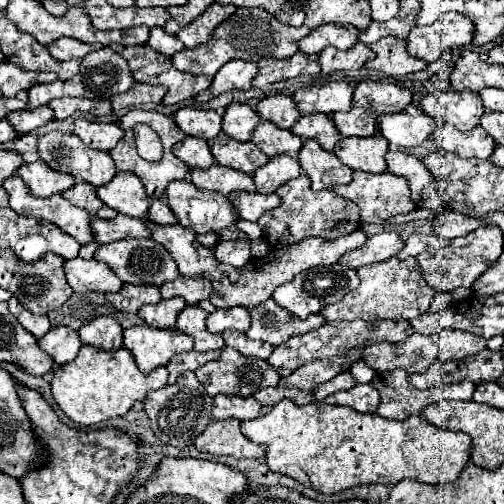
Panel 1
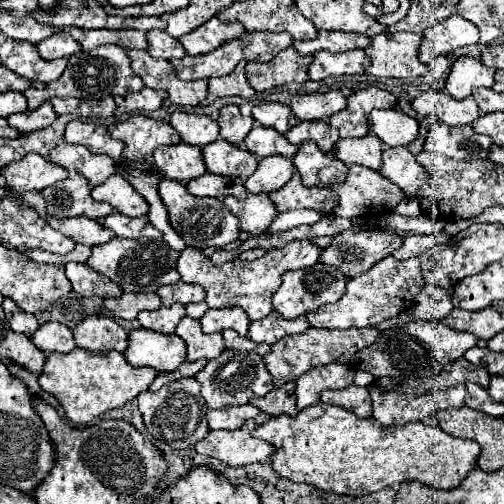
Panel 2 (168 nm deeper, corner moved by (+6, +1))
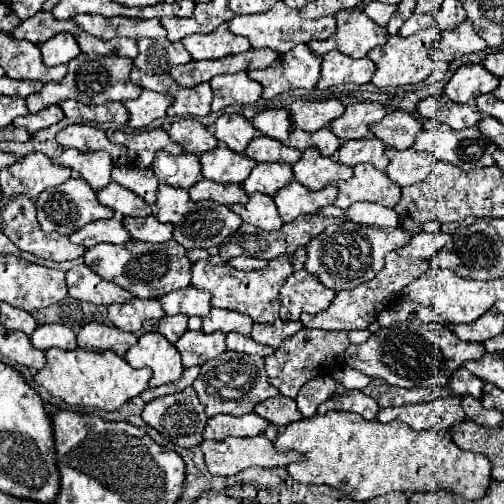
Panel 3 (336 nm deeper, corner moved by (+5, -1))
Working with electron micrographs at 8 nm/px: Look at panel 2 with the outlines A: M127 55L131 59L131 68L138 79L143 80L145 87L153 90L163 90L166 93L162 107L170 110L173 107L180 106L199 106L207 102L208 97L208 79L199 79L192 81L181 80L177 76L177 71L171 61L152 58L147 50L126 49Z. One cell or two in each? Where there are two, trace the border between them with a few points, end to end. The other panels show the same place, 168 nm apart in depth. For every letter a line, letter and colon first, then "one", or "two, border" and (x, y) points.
A: one

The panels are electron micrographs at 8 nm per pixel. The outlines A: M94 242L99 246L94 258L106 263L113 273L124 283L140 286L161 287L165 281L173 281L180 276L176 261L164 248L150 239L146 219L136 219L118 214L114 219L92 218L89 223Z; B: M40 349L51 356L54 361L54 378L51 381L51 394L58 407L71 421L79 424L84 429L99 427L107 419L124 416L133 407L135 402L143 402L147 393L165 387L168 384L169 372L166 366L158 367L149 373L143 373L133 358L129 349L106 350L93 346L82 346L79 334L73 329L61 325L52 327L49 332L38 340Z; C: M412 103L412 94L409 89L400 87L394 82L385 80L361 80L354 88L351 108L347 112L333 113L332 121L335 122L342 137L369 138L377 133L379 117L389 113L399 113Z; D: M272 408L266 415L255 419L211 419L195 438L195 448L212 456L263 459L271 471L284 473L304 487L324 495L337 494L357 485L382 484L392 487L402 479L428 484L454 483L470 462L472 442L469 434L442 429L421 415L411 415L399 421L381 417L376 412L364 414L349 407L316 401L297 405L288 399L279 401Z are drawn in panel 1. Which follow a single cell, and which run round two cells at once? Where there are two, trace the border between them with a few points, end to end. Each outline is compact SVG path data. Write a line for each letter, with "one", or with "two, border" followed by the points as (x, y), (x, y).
A: two, border (149, 238), (127, 237), (99, 246)
B: two, border (81, 345), (76, 355), (69, 362), (56, 368)
C: one
D: two, border (240, 420), (239, 429), (248, 438), (264, 447), (263, 459)

